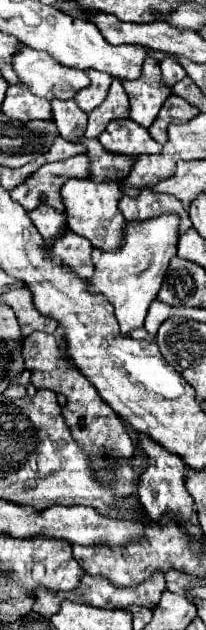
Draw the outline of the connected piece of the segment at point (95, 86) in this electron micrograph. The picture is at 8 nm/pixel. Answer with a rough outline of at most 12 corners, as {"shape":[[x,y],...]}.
{"shape":[[88,71],[90,87],[74,101],[84,113],[94,111],[108,95],[112,77]]}

